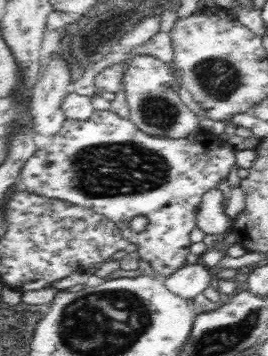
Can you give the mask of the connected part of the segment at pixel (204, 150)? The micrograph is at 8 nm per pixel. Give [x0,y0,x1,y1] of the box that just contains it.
[18,110,236,279]

